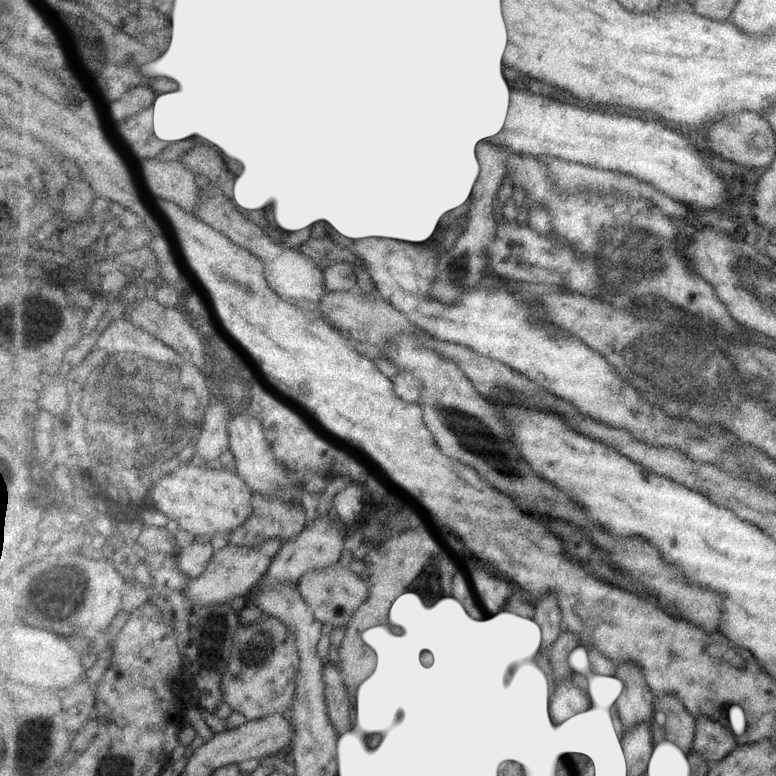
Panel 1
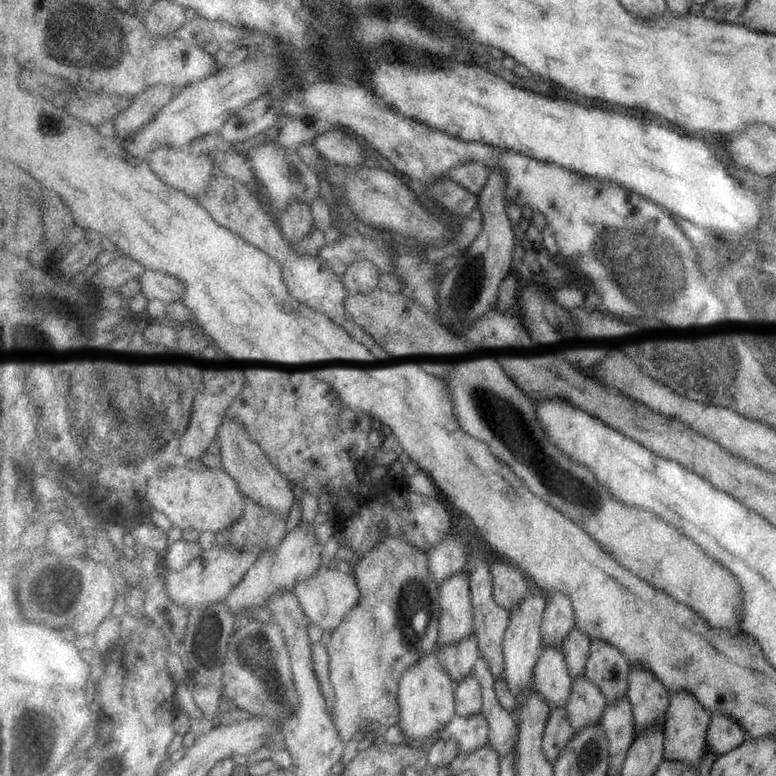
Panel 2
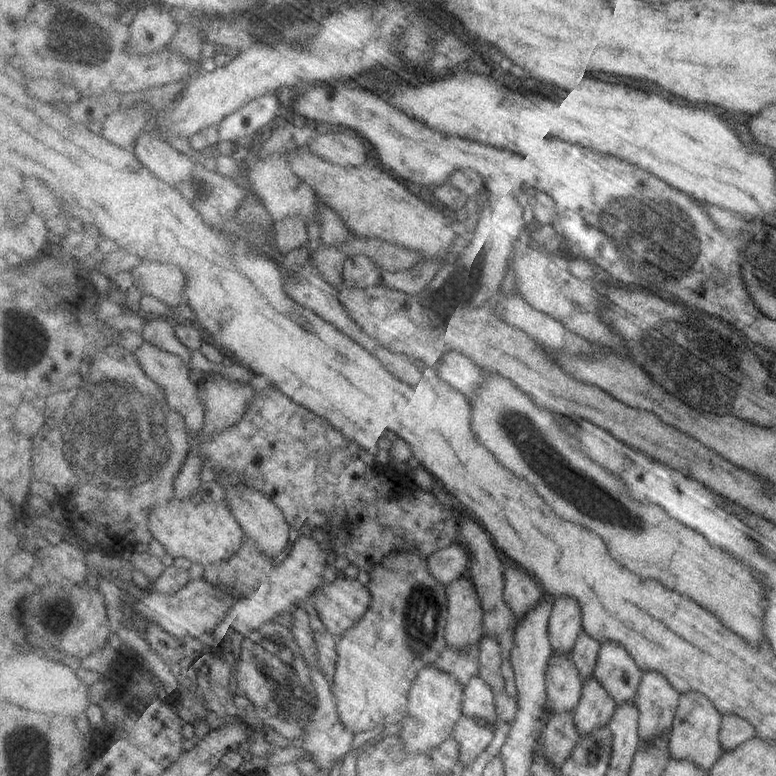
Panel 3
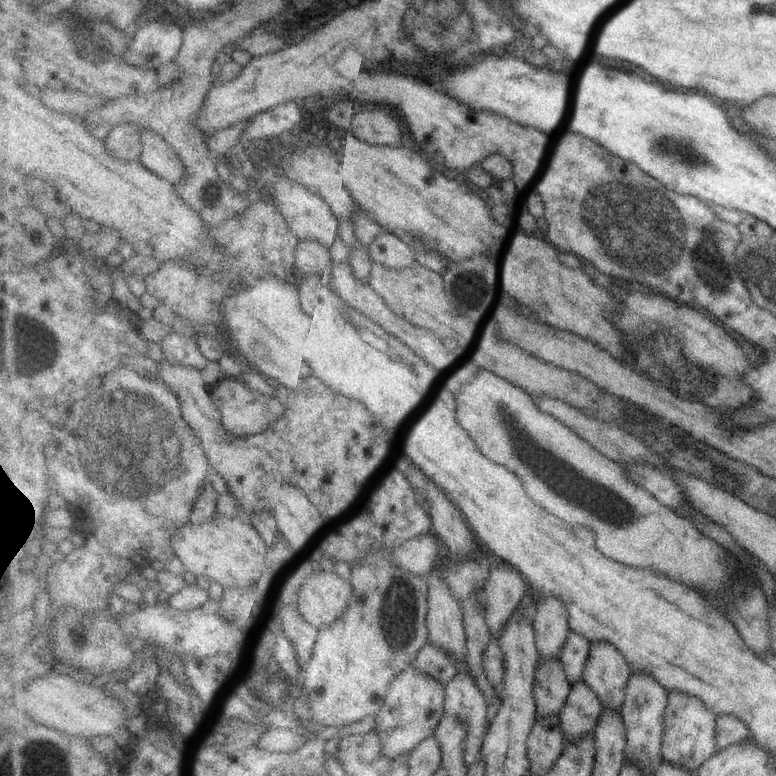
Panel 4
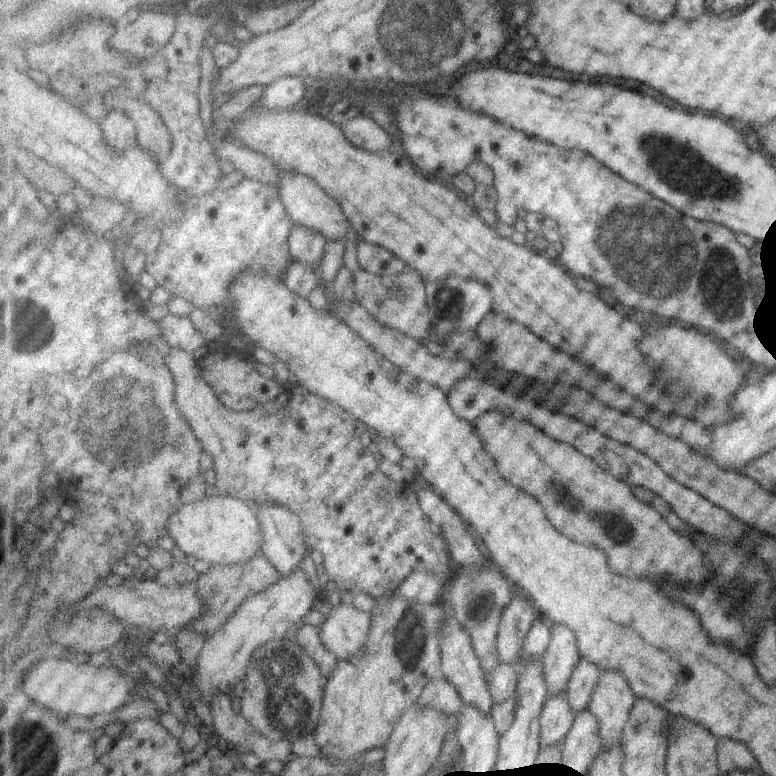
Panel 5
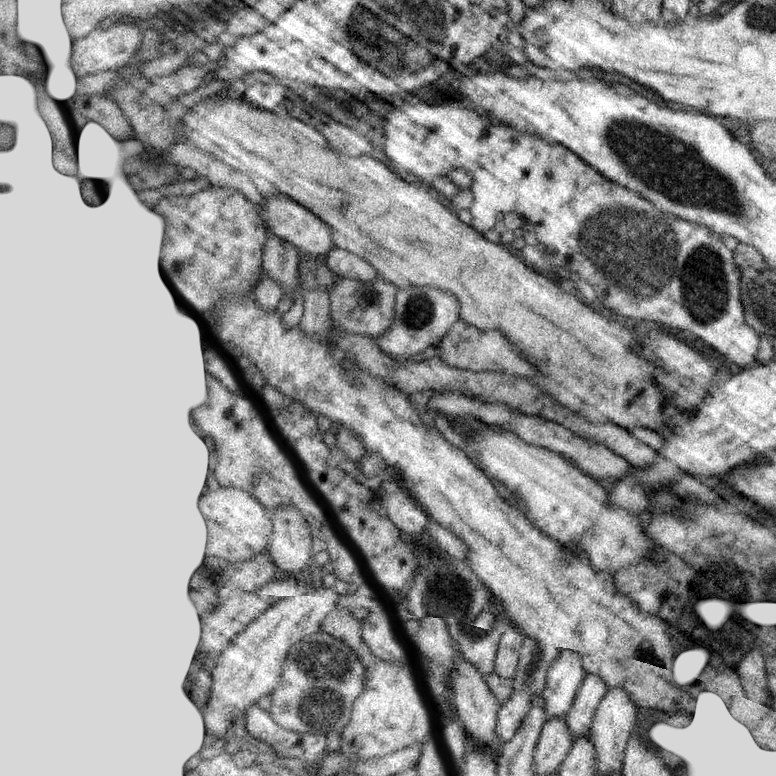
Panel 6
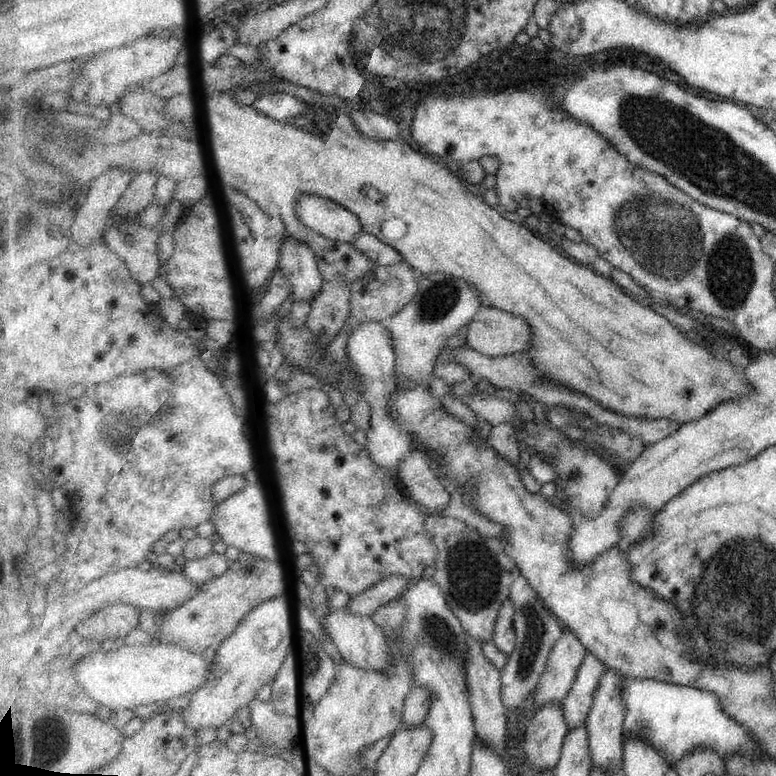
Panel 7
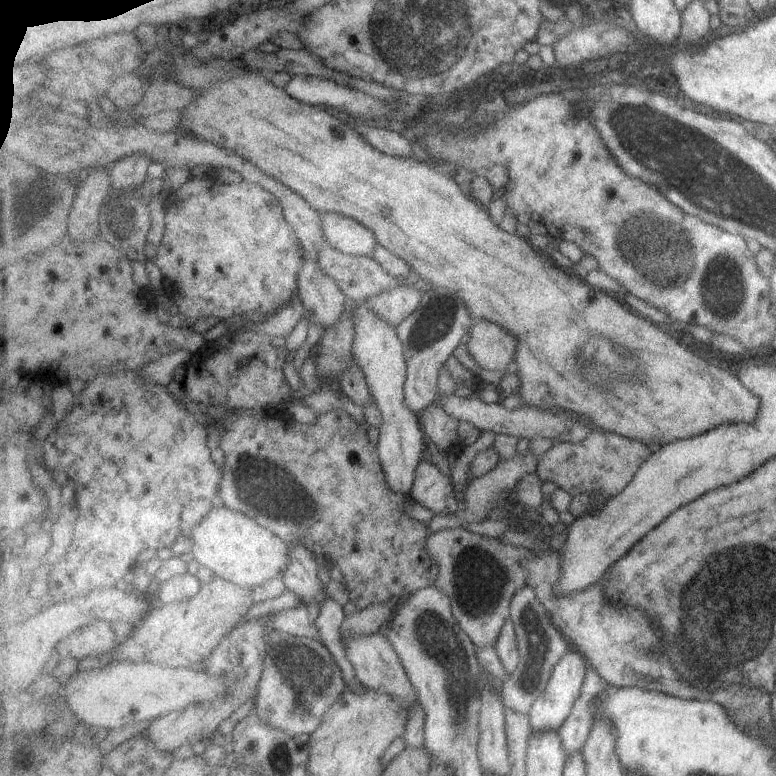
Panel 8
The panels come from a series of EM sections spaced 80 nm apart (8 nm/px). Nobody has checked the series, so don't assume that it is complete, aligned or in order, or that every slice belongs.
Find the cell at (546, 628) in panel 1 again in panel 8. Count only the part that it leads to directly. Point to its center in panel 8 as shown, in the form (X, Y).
(552, 709)

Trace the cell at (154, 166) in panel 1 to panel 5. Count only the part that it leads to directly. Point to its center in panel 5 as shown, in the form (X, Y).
(153, 133)

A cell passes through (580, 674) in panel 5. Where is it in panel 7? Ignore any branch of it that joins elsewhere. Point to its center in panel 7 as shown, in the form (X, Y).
(578, 704)

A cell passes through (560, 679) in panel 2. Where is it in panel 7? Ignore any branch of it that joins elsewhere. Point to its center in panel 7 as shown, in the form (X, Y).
(545, 739)

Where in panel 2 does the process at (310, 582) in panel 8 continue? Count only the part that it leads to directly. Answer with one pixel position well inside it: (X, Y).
(259, 480)

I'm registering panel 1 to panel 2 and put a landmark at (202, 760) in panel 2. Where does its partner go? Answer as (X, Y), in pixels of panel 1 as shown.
(206, 764)

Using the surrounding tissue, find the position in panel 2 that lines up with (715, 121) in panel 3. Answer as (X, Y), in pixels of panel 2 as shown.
(707, 145)

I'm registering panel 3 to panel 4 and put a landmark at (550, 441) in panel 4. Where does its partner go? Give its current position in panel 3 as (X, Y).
(568, 453)

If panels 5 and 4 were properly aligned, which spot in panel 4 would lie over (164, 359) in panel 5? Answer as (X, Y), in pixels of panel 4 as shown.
(170, 380)

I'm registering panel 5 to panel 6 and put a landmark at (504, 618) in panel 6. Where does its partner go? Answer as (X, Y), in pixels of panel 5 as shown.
(535, 612)

